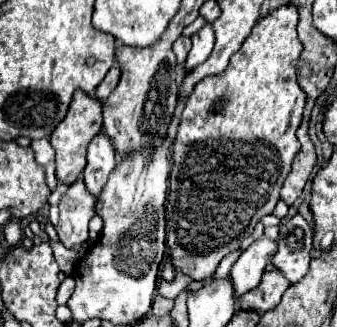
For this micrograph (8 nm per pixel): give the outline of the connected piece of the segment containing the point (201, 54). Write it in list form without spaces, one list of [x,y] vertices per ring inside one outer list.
[[[205,24],[199,32],[195,32],[191,36],[191,40],[193,40],[193,48],[191,48],[191,52],[187,56],[187,62],[185,62],[187,70],[199,66],[201,62],[205,62],[209,58],[211,50],[213,50],[213,44],[215,44],[215,34],[213,34],[211,24]]]

